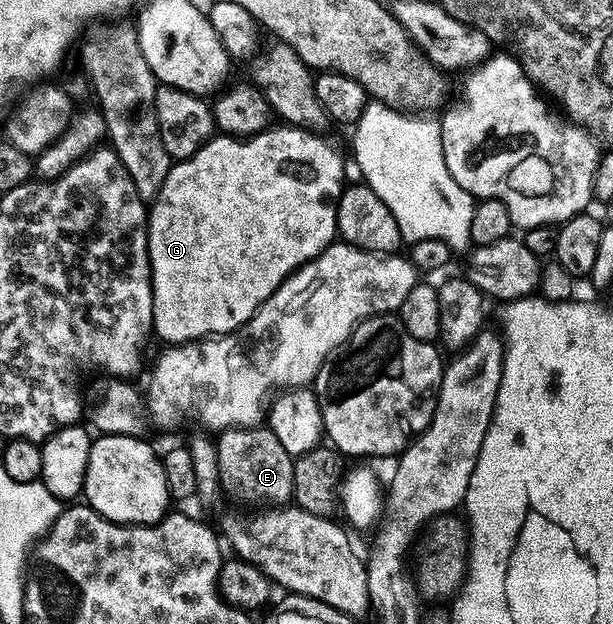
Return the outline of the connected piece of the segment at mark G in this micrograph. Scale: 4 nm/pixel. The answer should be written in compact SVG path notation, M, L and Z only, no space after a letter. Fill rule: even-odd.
M280 124L280 127L269 128L261 134L253 134L247 140L237 140L231 136L216 136L205 144L194 156L177 161L166 176L166 180L162 184L162 188L157 192L156 197L150 203L150 209L146 214L146 237L148 239L148 259L152 262L152 328L155 337L161 338L164 344L179 344L181 342L195 342L201 338L211 338L218 334L231 334L233 330L238 329L242 324L246 324L246 320L250 320L250 316L254 316L254 312L258 307L265 302L269 296L273 294L285 280L290 277L296 269L304 266L308 262L312 262L319 256L320 253L333 242L337 241L338 235L336 232L336 201L340 199L340 191L345 185L344 179L344 162L340 159L340 154L324 139L319 133L310 130L301 130L298 126L290 126Z

